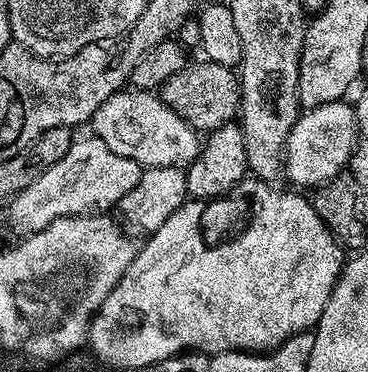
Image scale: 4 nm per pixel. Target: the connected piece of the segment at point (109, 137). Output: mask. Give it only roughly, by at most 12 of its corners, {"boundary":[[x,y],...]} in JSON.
{"boundary":[[150,91],[98,107],[92,134],[143,168],[187,167],[200,134]]}

